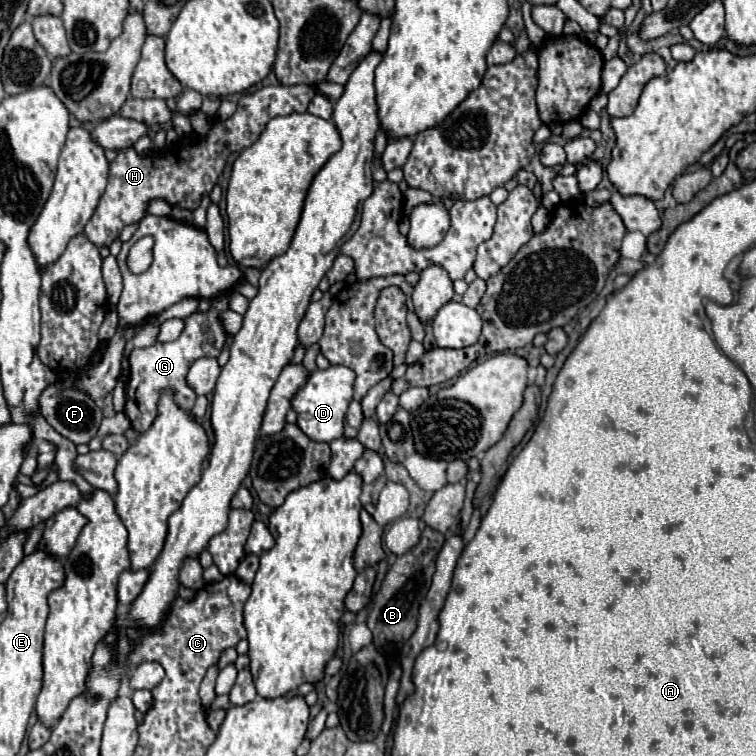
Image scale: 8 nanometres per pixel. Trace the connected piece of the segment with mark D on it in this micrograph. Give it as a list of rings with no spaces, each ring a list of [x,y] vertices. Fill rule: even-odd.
[[[330,366],[328,370],[312,372],[308,382],[298,390],[296,398],[292,400],[292,408],[298,414],[298,426],[314,442],[332,442],[342,436],[344,416],[346,416],[348,404],[352,402],[352,394],[354,394],[354,378],[356,374],[350,368]]]

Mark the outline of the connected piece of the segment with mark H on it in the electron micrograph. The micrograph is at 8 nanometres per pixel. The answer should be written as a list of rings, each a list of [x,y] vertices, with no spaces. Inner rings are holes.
[[[306,84],[266,86],[244,94],[238,100],[238,108],[234,116],[230,116],[224,122],[214,122],[208,134],[208,142],[202,138],[194,138],[186,142],[182,148],[168,150],[164,154],[150,154],[150,156],[138,156],[134,148],[120,150],[116,160],[110,162],[108,186],[90,222],[84,226],[84,234],[96,246],[108,246],[114,238],[120,236],[124,226],[140,222],[146,216],[146,206],[152,198],[164,198],[172,206],[196,210],[200,206],[202,194],[212,192],[214,184],[218,182],[218,176],[222,174],[230,152],[238,152],[254,144],[254,140],[258,140],[258,132],[262,132],[262,128],[266,126],[266,120],[272,120],[274,116],[286,116],[290,112],[306,112],[314,96],[316,96],[316,88]]]

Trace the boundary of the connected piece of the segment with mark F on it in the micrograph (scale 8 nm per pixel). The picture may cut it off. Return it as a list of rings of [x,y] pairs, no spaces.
[[[74,376],[66,378],[62,384],[50,384],[38,398],[38,408],[42,412],[42,416],[48,420],[48,424],[60,432],[62,436],[66,436],[68,440],[72,440],[74,444],[88,444],[90,438],[94,438],[100,420],[104,418],[102,410],[96,406],[96,402],[88,396],[88,394],[80,394],[78,390],[72,388],[72,384],[76,382]]]

